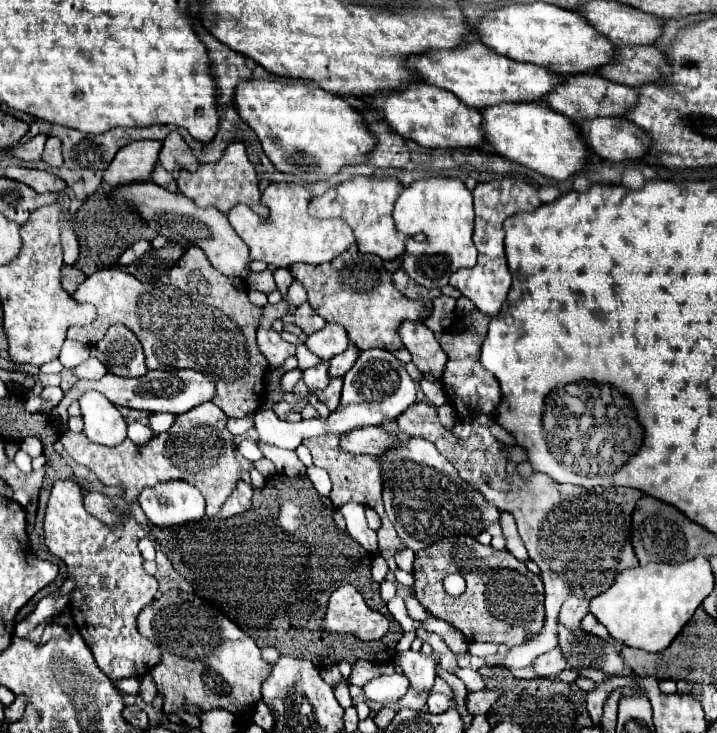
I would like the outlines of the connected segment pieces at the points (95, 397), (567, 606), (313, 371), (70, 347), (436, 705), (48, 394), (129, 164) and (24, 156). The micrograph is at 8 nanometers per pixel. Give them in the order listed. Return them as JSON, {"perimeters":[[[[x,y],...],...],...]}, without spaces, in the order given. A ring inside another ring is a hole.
{"perimeters":[[[[86,392],[80,398],[84,434],[104,446],[116,446],[126,438],[126,422],[118,408],[110,404],[100,392]]],[[[568,598],[562,608],[560,608],[560,616],[558,622],[564,624],[568,630],[576,630],[580,628],[580,620],[588,614],[588,600],[582,598]]],[[[322,362],[314,368],[308,368],[304,370],[304,382],[310,390],[324,390],[330,382],[328,378],[328,362]]],[[[66,340],[60,352],[60,362],[64,366],[78,366],[88,358],[88,346],[76,342],[76,340]]],[[[430,692],[426,706],[428,706],[428,710],[432,714],[440,714],[444,708],[448,708],[448,696],[446,694],[434,694],[434,692]]],[[[49,386],[43,389],[41,396],[45,402],[40,409],[40,413],[48,418],[50,411],[59,404],[64,394],[60,387]]],[[[152,140],[126,144],[124,148],[120,148],[120,152],[116,152],[114,160],[102,172],[104,182],[116,188],[132,182],[150,180],[152,168],[158,162],[160,148],[162,148],[162,142],[152,142]]],[[[38,134],[32,140],[28,140],[26,144],[20,144],[16,148],[8,150],[8,152],[14,158],[20,158],[20,160],[40,160],[42,150],[44,150],[44,144],[46,144],[46,136],[44,134]]]]}

